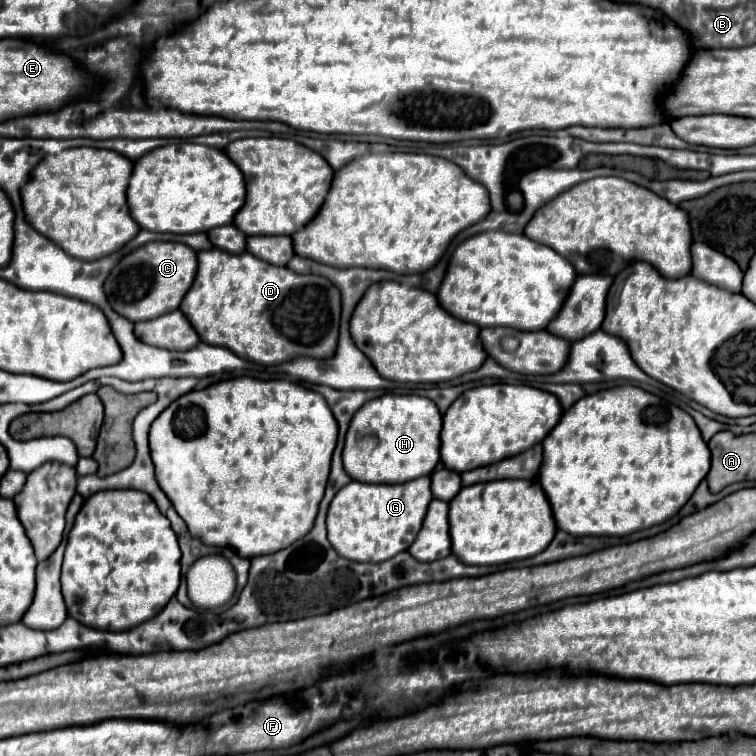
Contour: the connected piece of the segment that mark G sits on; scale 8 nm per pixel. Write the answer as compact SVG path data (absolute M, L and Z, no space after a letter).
M415 478L403 484L363 484L349 482L343 486L327 514L329 542L339 556L355 562L383 562L405 552L417 538L427 506L433 500L431 478Z

